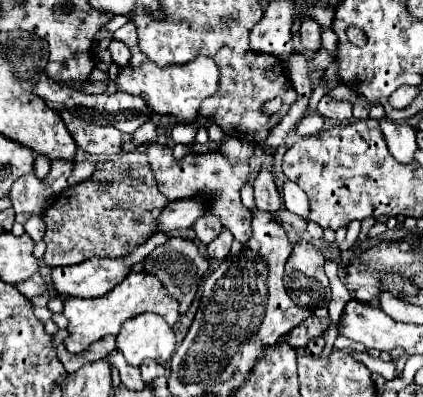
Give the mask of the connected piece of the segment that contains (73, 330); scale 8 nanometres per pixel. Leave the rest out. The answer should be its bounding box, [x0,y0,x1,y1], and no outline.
[62,273,178,353]

